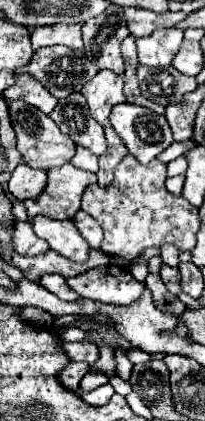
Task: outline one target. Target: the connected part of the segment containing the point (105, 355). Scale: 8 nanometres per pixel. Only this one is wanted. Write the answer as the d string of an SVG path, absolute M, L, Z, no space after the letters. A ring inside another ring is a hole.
M95 342L95 344L99 348L100 357L93 368L101 370L101 372L105 372L107 376L115 376L115 356L113 356L113 354L115 354L115 350L104 342Z

